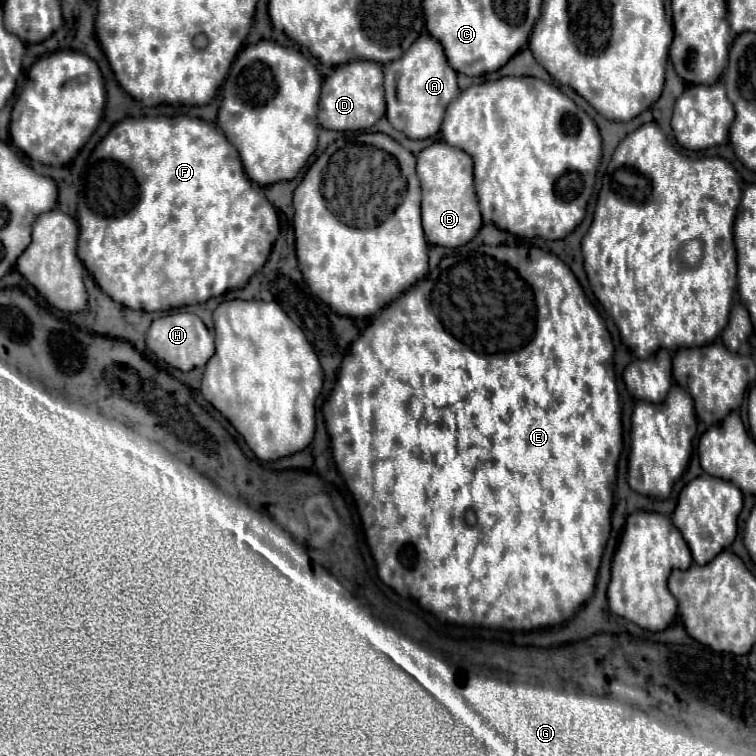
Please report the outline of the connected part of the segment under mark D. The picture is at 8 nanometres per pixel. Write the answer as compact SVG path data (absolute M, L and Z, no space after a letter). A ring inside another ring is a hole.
M351 61L333 69L325 79L317 121L333 131L359 131L373 127L385 115L383 71L375 61Z

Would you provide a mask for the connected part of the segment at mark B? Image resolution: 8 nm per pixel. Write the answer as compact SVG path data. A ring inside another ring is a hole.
M443 141L429 145L417 155L417 175L423 187L423 231L431 245L461 247L481 229L481 213L473 189L473 159Z

